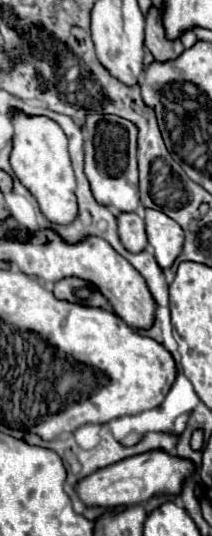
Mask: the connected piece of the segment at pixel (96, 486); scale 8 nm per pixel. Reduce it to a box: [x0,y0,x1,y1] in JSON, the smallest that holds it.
[75,450,195,506]

